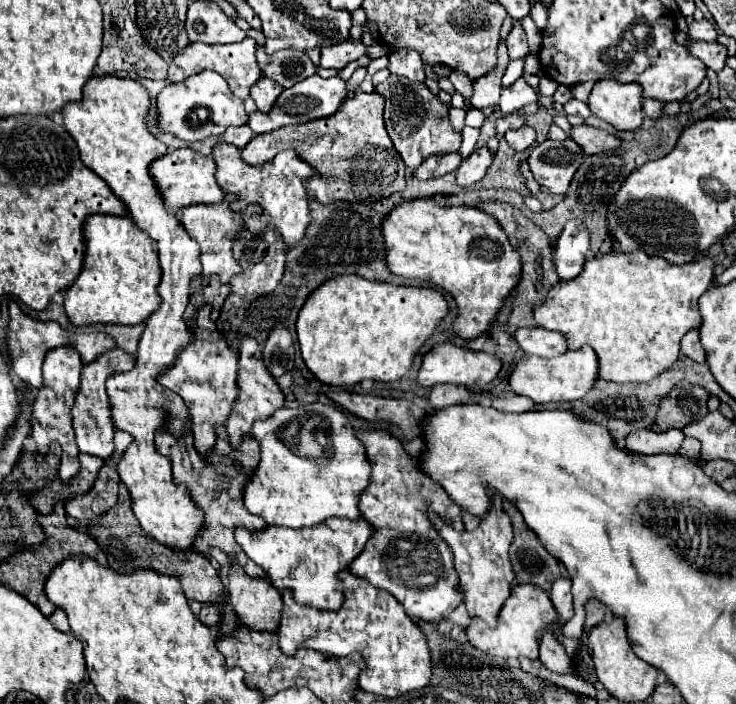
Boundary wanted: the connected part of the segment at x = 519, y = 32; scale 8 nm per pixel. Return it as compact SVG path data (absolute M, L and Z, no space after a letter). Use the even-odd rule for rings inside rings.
M513 23L513 29L507 37L507 49L509 49L509 59L525 59L525 55L529 55L527 37L521 23Z

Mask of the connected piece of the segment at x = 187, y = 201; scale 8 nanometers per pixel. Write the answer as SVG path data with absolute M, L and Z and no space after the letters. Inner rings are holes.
M189 147L175 149L175 151L167 153L165 157L157 159L155 163L151 163L151 175L157 181L161 195L165 199L165 205L171 213L179 213L187 205L201 205L201 203L203 205L217 205L217 203L221 203L225 193L215 179L215 169L217 169L217 165L211 155L205 157Z

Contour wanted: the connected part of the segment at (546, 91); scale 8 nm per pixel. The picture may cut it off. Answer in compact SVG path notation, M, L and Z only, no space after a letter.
M544 76L540 78L539 90L540 90L540 94L543 96L553 96L558 86L559 84L554 79L551 79L550 77Z

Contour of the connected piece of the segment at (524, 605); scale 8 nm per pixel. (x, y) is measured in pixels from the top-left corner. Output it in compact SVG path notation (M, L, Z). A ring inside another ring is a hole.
M515 585L511 591L511 597L505 601L497 627L489 629L483 621L471 619L471 625L467 627L467 637L471 645L481 649L483 653L489 653L493 657L527 657L527 659L537 659L539 657L539 637L547 631L553 629L557 641L565 647L567 655L575 659L575 653L579 653L579 645L583 645L583 639L569 639L563 637L563 623L559 621L555 607L551 605L551 597L547 591L535 587L535 585Z

